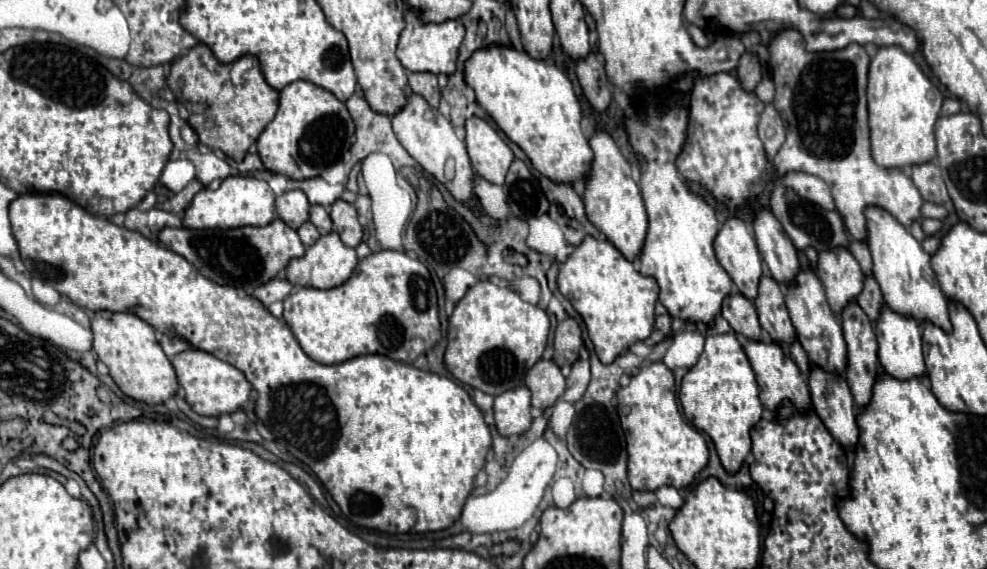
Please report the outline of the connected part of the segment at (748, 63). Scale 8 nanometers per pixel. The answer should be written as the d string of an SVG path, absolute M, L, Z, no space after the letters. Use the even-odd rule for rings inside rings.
M746 51L740 59L740 65L738 65L738 81L742 83L742 87L746 91L754 91L754 87L758 85L760 81L760 63L758 63L758 57L750 51Z

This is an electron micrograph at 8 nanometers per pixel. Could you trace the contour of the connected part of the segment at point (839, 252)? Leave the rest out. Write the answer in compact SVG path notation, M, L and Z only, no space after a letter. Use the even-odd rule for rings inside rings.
M828 249L828 253L818 253L816 275L820 277L826 289L826 299L838 317L842 307L856 301L856 295L864 287L864 273L848 249Z

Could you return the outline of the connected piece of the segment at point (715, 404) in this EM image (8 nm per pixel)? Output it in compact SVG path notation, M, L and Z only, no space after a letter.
M734 333L708 335L698 363L688 369L682 379L678 397L688 421L714 441L718 457L728 473L736 473L752 449L750 429L760 421L764 411L758 393L754 371L738 337Z

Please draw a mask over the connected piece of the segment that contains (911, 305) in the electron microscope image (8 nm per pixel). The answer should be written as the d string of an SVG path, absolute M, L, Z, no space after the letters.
M866 207L866 245L872 253L874 261L874 277L882 289L884 301L898 313L914 317L918 321L932 321L934 325L950 331L948 321L948 299L935 279L930 267L930 255L922 249L922 245L910 235L908 227L898 223L896 217L886 213L882 207Z

